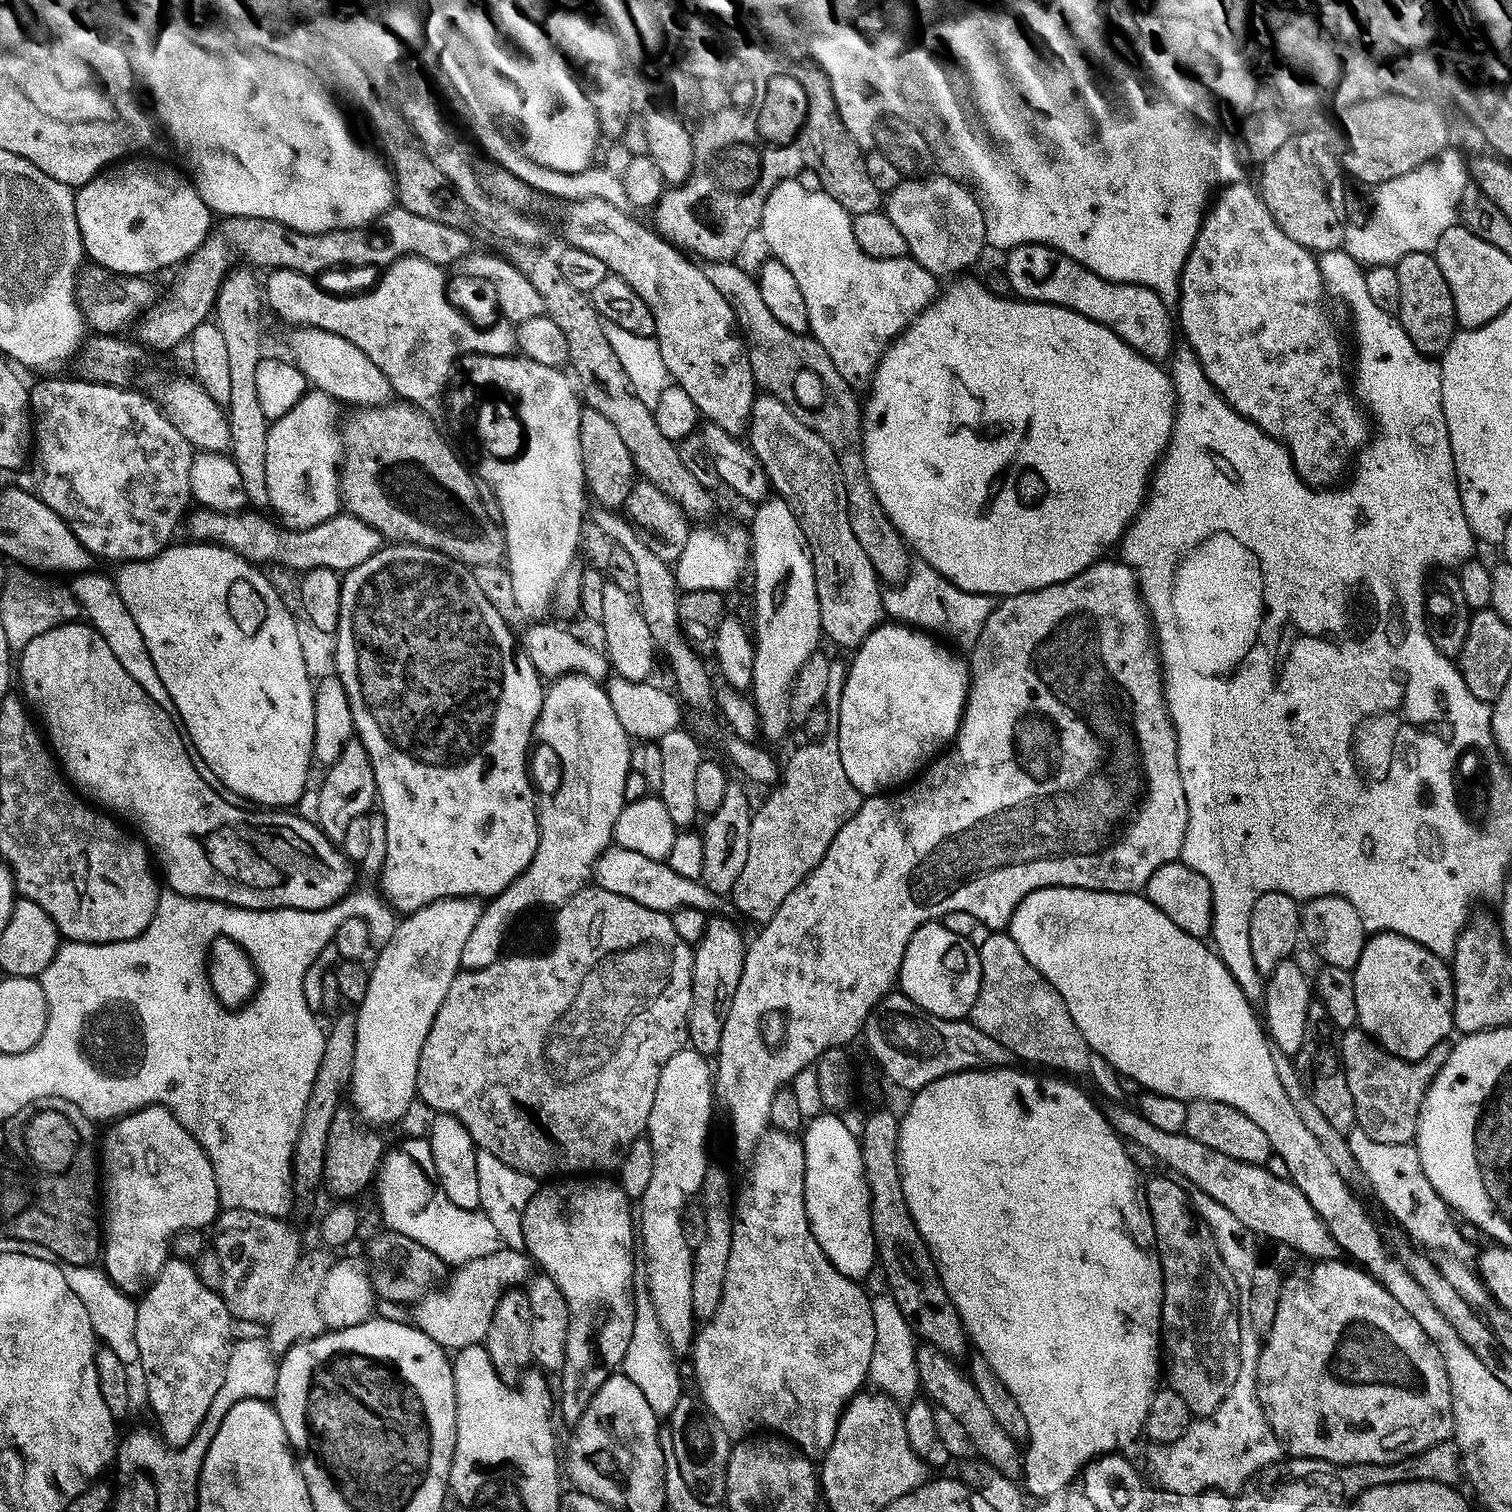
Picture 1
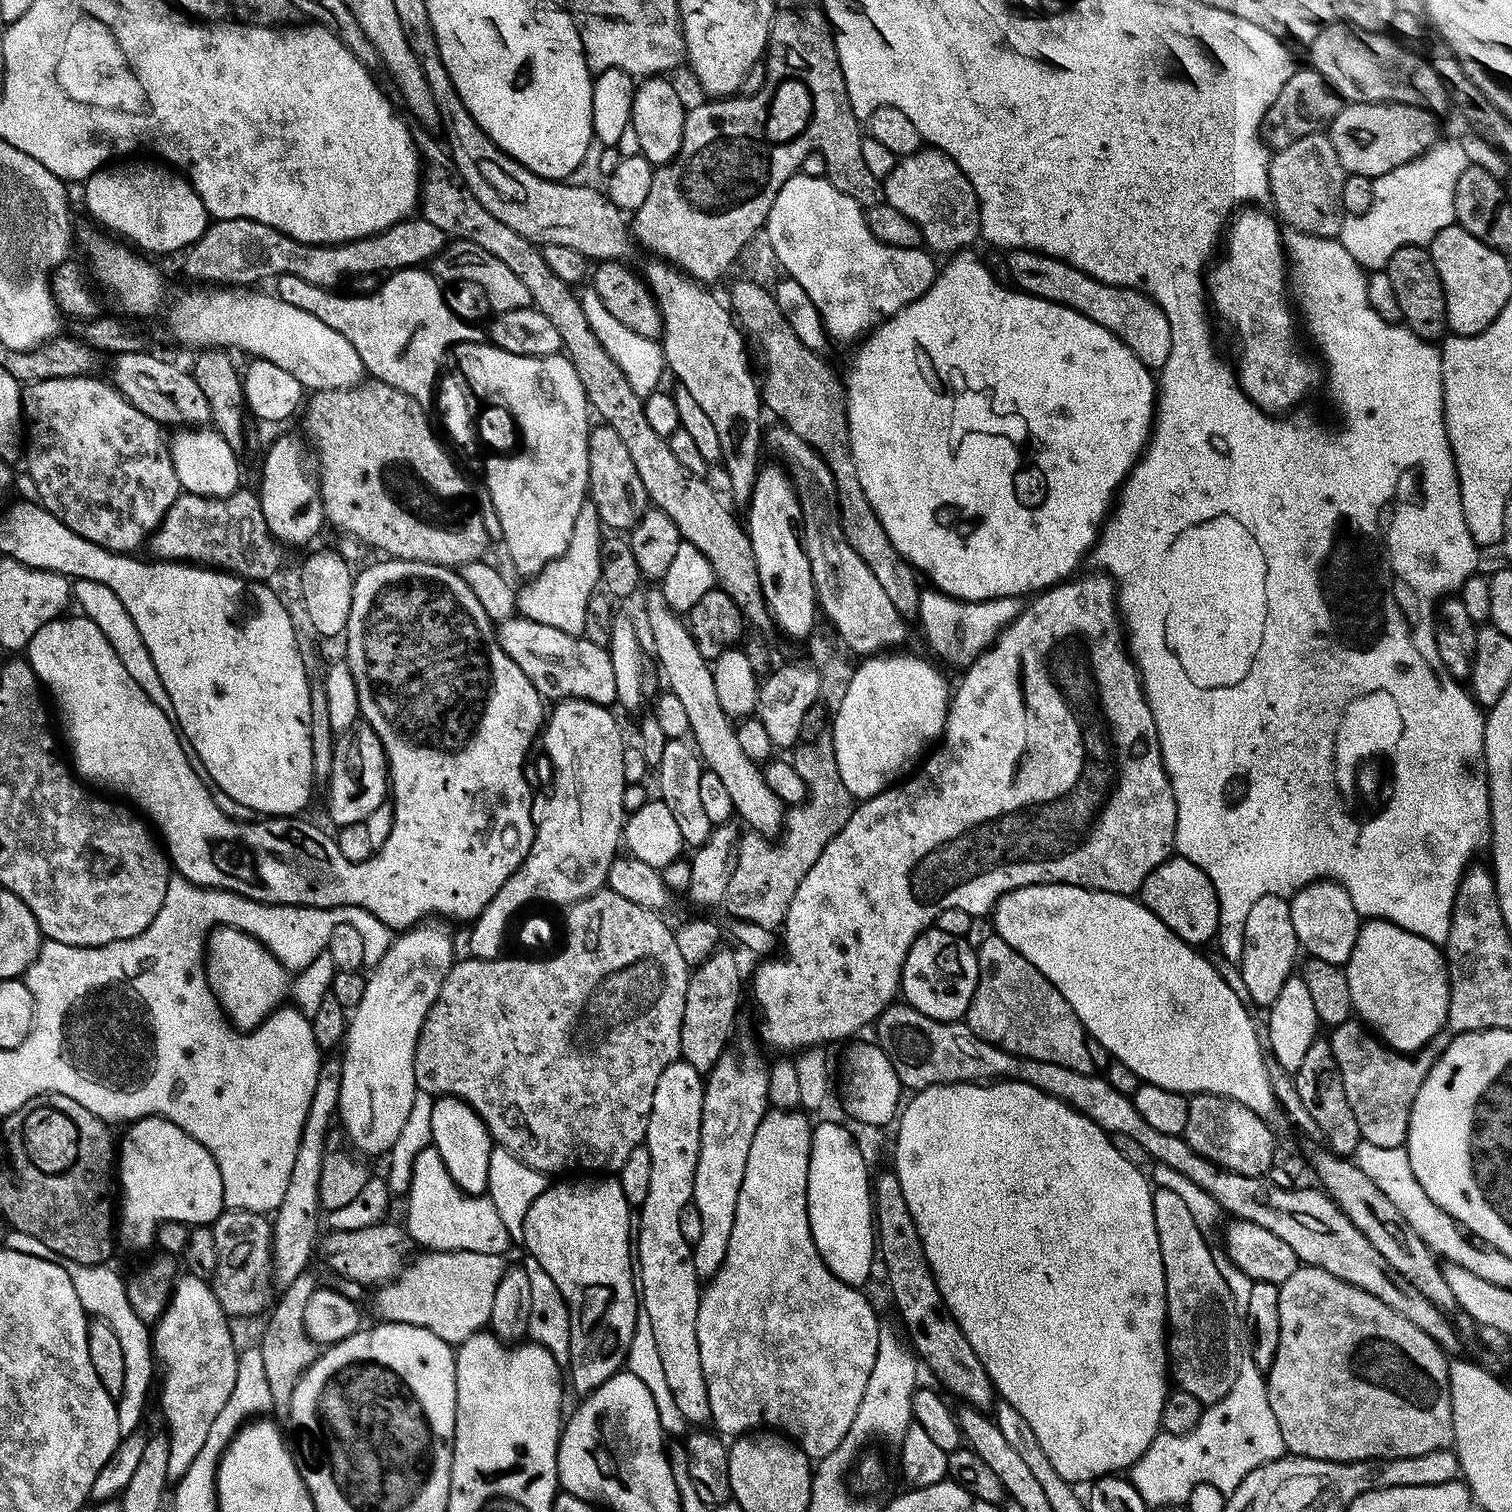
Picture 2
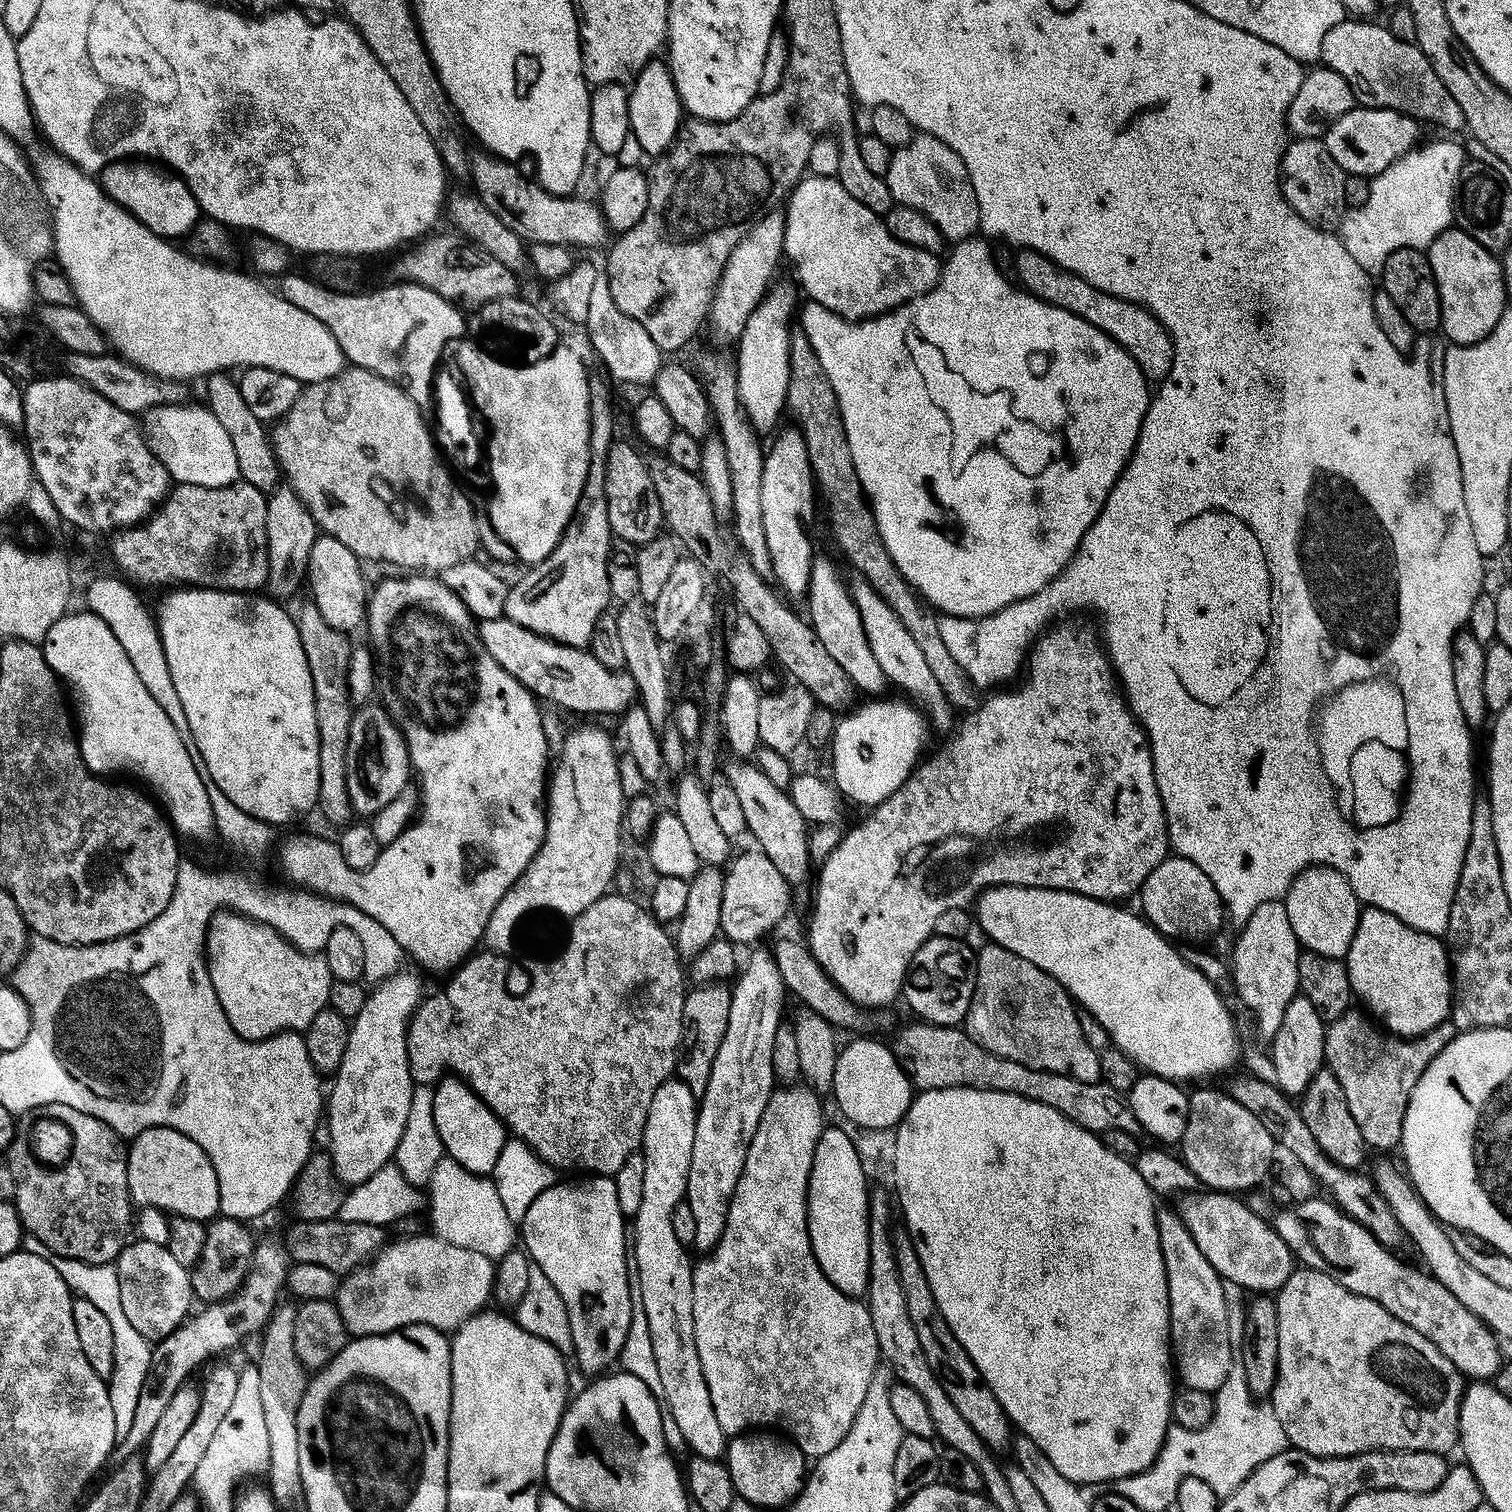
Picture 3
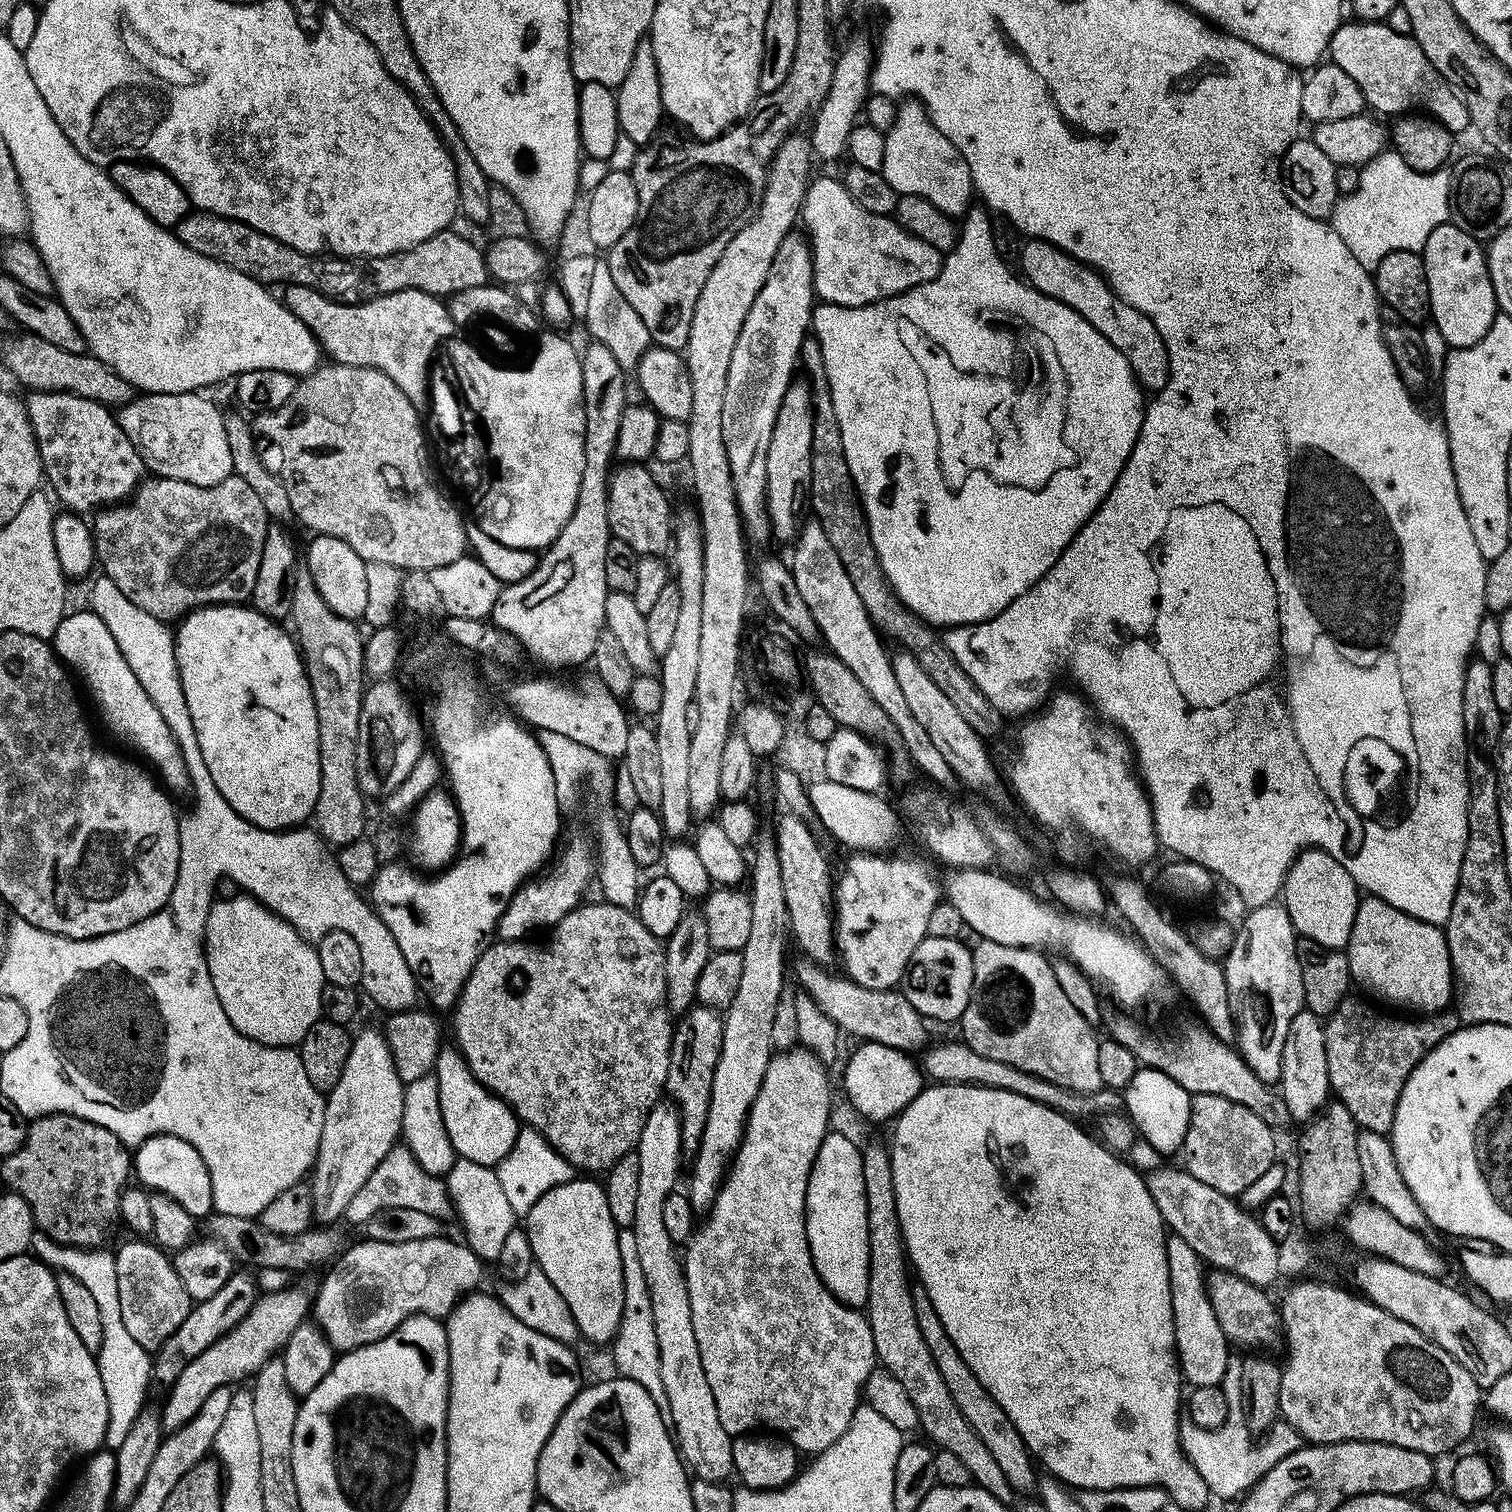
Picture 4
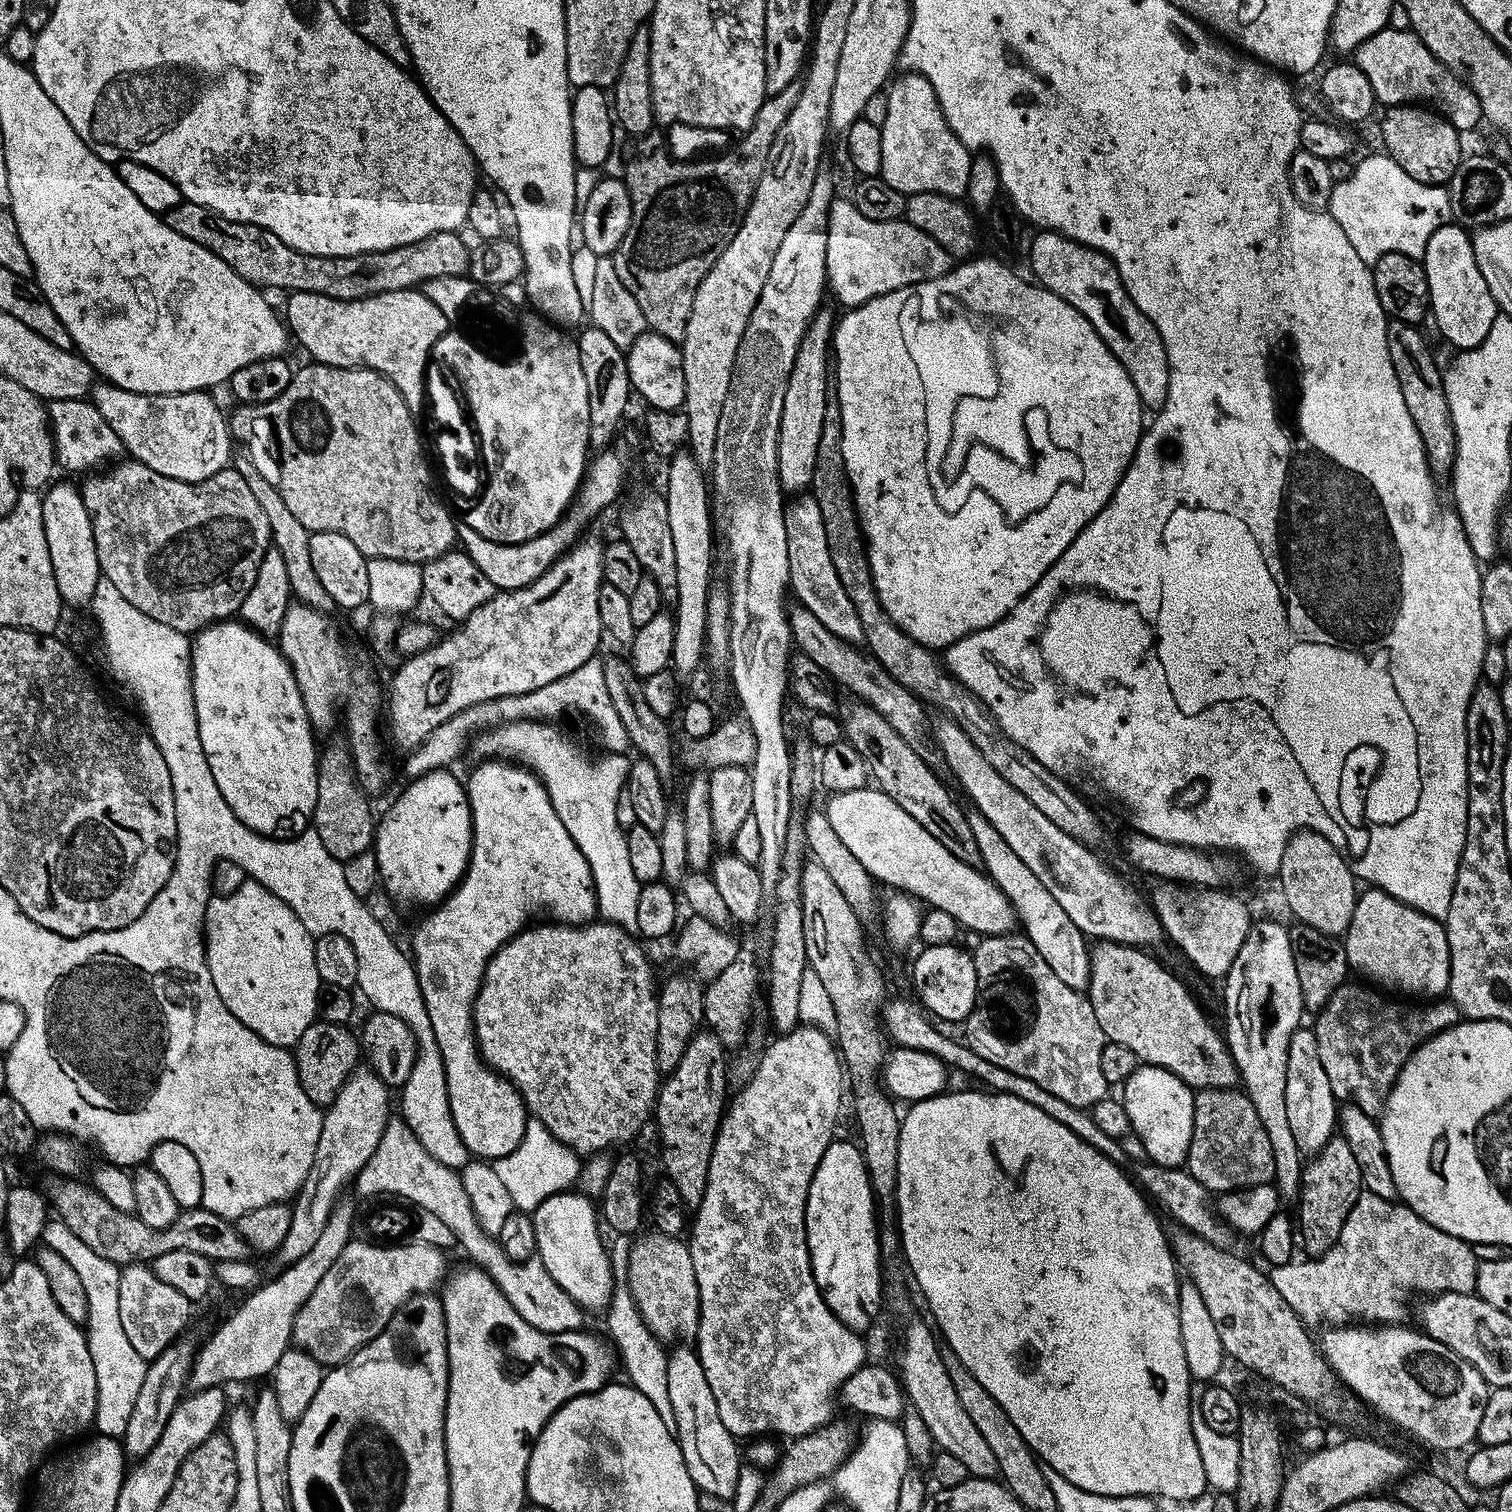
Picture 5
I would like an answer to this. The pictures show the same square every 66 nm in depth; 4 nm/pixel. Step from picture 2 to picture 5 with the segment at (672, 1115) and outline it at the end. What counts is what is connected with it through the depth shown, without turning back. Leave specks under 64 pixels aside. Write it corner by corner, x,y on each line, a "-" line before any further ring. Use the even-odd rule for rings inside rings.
676,1346
668,1352
668,1365
666,1366
666,1386
670,1389
670,1406
674,1406
674,1422
678,1422
678,1430
674,1434
680,1441
682,1458
686,1462
686,1470
697,1489
703,1495
732,1500
735,1487
738,1486
738,1476
742,1465
742,1452
736,1449
737,1437
722,1426
722,1417
718,1414
718,1405
714,1402
714,1394
710,1391
710,1382
706,1382
706,1370
702,1370
702,1362
695,1351
688,1346

